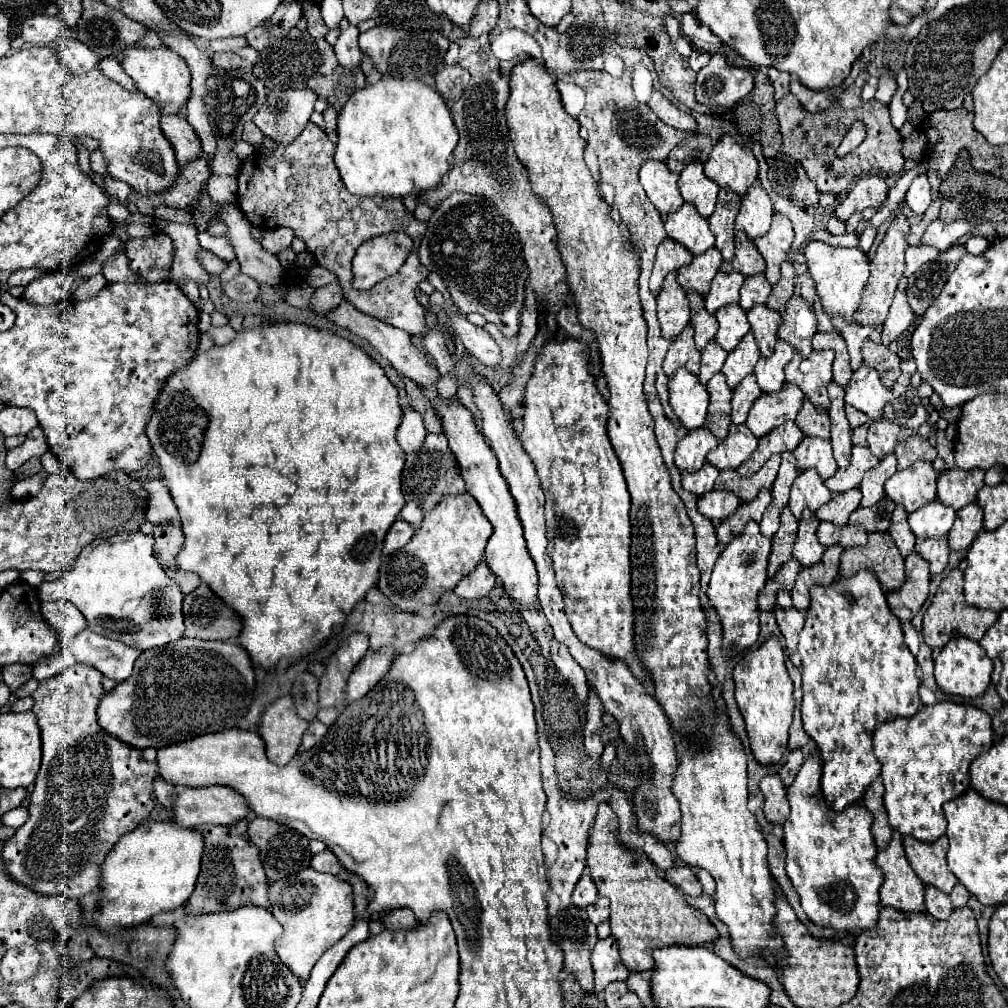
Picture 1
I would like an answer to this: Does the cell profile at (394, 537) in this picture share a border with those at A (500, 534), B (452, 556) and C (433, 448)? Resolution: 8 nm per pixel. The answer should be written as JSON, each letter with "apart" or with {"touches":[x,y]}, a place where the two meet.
{"A":"apart","B":{"touches":[404,544]},"C":{"touches":[407,522]}}

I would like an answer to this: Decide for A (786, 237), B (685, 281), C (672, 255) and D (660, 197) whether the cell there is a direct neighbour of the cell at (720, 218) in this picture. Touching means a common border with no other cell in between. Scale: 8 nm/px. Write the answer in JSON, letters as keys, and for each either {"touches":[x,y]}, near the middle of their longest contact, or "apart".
{"A":"apart","B":{"touches":[719,252]},"C":"apart","D":"apart"}

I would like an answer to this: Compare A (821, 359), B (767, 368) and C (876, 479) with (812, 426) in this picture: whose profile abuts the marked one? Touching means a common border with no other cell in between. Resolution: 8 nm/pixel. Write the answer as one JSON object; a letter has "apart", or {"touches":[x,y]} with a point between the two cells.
{"A":{"touches":[815,404]},"B":"apart","C":"apart"}

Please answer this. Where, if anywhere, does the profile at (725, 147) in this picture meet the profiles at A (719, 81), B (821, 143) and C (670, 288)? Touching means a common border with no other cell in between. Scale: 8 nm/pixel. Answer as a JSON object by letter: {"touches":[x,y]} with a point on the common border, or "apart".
{"A":"apart","B":"apart","C":"apart"}

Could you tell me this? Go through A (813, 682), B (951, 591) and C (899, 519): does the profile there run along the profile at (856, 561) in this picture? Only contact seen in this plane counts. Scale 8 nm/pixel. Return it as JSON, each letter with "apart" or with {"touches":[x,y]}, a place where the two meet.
{"A":{"touches":[869,570]},"B":"apart","C":{"touches":[895,545]}}

